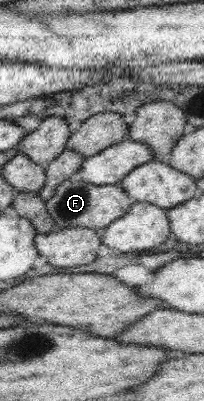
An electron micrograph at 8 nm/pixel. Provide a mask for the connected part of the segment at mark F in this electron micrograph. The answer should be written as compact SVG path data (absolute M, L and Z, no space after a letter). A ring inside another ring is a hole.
M75 173L56 187L45 205L52 221L55 222L55 230L66 227L88 227L100 233L115 219L123 217L133 202L134 199L130 198L119 184L93 185L85 183L83 179L79 179L79 174Z

